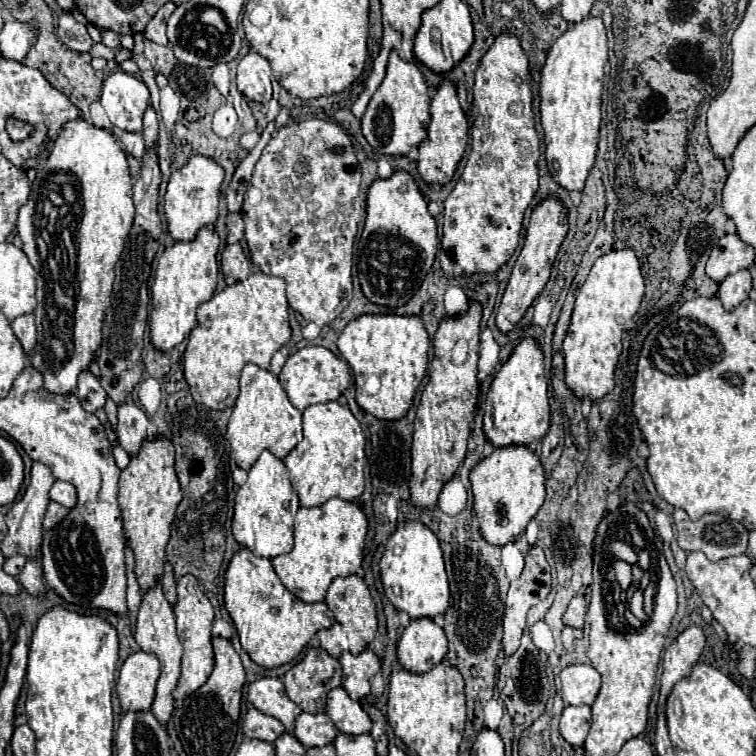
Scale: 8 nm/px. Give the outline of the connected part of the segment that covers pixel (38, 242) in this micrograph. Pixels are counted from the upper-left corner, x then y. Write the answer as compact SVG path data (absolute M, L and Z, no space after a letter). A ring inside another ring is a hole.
M85 119L69 121L69 125L61 129L57 141L51 145L49 157L35 171L37 179L31 185L31 195L19 209L17 219L23 251L37 271L37 307L33 313L37 323L37 349L31 353L31 363L35 369L41 369L45 389L71 393L77 387L77 373L89 367L101 345L101 321L109 307L109 293L115 277L113 267L133 223L133 185L121 145L109 131L91 127Z

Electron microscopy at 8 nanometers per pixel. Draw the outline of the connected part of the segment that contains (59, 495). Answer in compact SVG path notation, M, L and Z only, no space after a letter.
M57 479L57 481L53 483L49 495L51 495L53 501L65 505L67 509L71 509L71 507L77 503L77 491L75 491L75 487L73 487L71 483L67 483L67 481L59 481L59 479Z

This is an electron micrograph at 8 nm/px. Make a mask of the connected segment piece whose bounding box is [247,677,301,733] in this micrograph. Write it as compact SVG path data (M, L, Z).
M263 677L249 685L247 699L253 703L255 709L259 709L265 715L271 715L279 719L289 733L293 733L295 719L301 713L301 709L287 697L281 679L277 677Z

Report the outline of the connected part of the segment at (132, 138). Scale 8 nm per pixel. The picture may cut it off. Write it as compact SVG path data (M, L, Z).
M123 133L121 135L121 145L127 153L131 153L135 159L141 159L145 155L145 145L141 133Z

